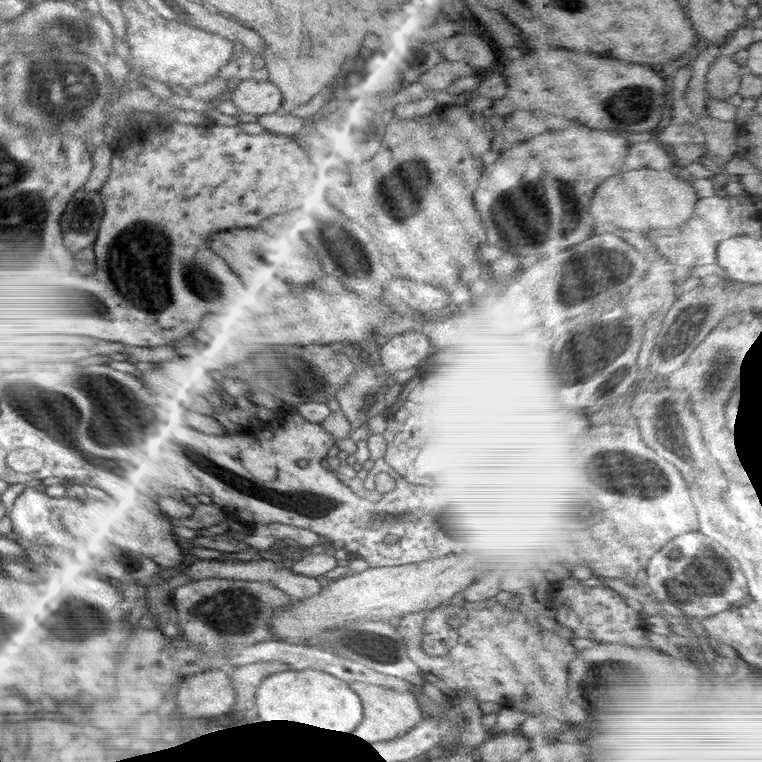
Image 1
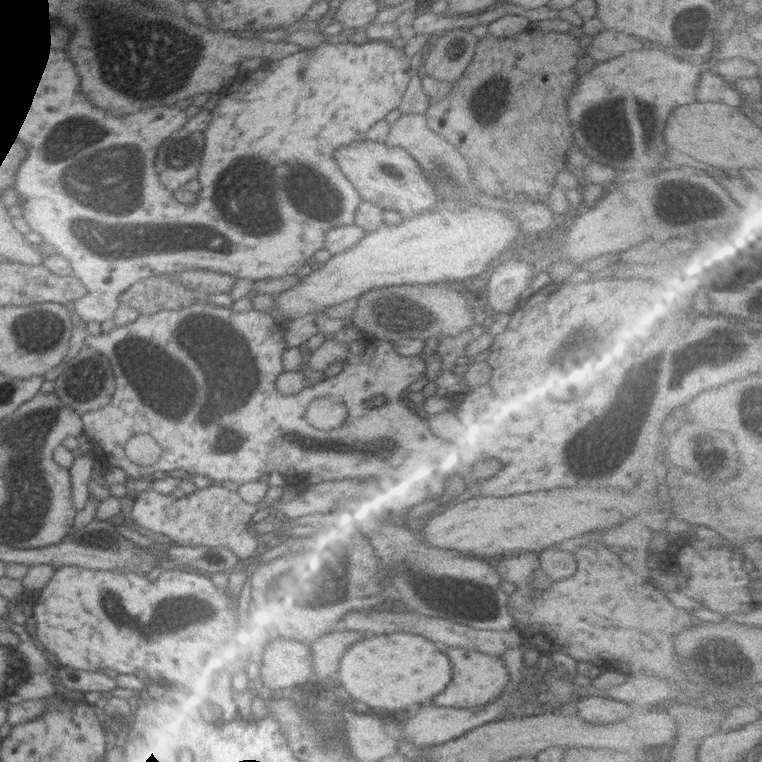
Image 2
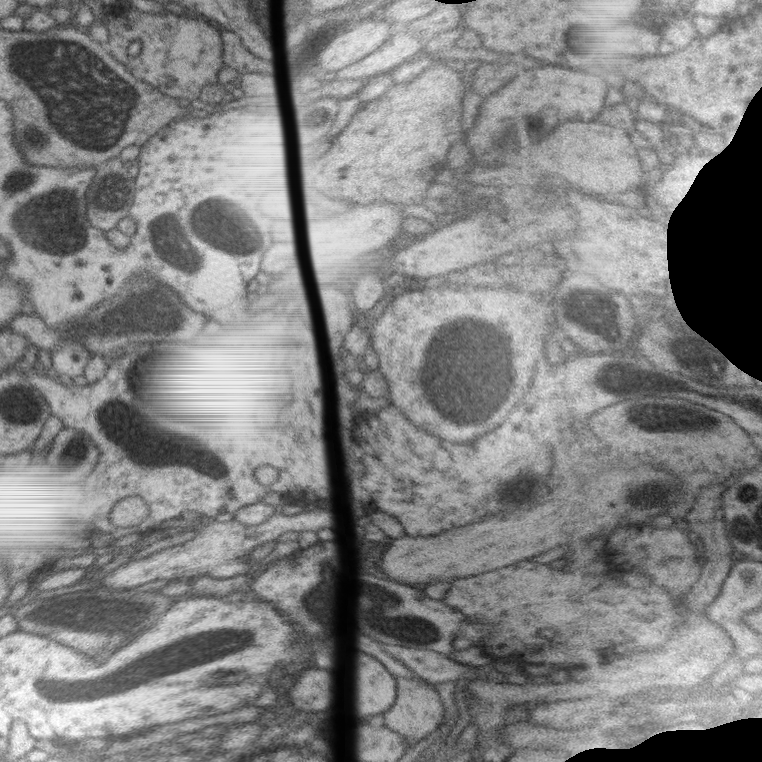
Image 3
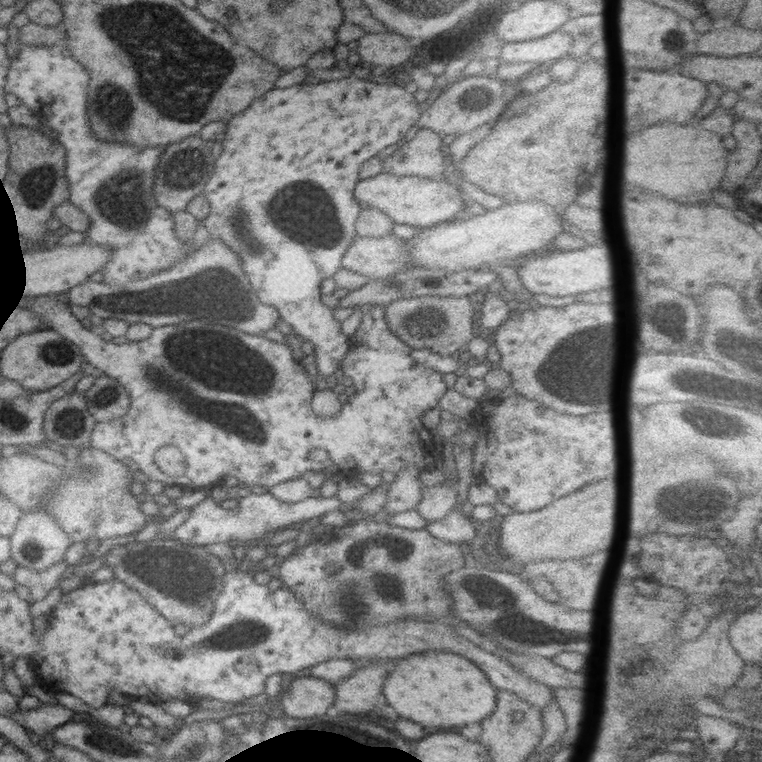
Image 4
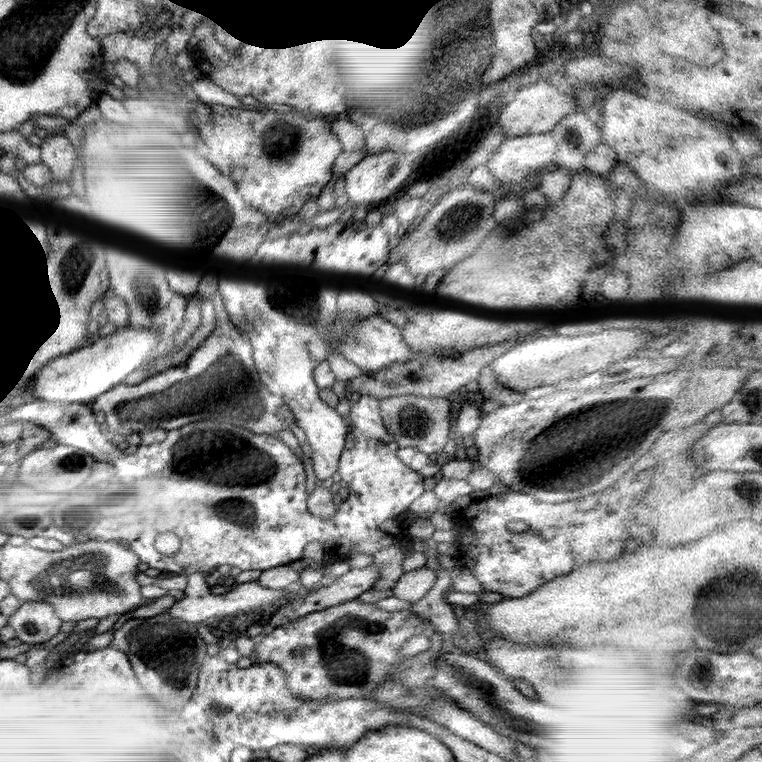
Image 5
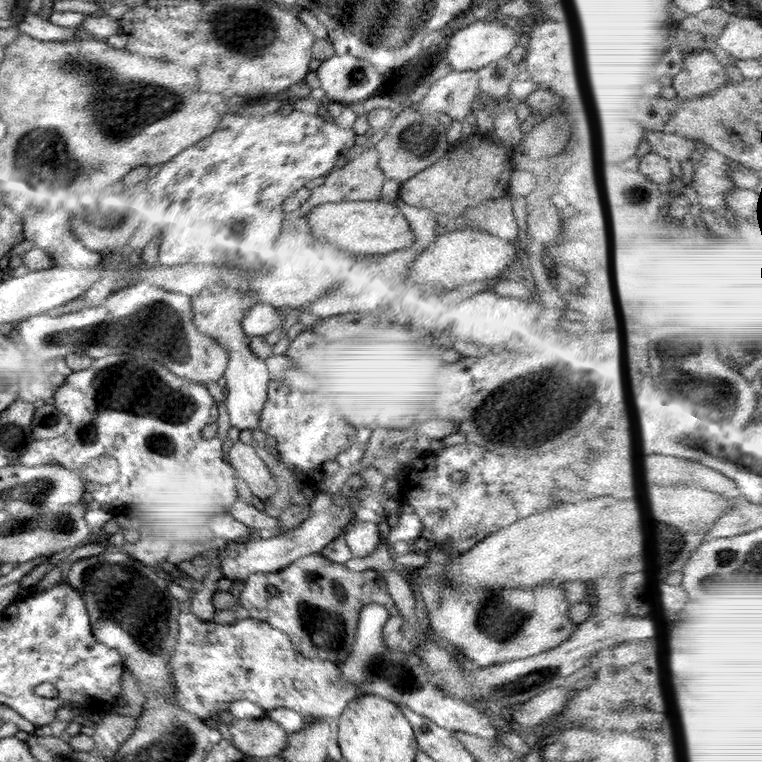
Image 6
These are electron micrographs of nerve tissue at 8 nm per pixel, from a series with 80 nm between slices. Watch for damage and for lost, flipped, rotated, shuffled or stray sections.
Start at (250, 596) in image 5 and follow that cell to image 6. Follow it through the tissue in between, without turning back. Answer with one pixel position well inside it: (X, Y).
(152, 549)

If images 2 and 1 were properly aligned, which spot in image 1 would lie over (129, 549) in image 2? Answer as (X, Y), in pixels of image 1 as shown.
(16, 565)

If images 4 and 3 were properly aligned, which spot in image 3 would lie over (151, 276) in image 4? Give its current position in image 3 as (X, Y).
(89, 300)

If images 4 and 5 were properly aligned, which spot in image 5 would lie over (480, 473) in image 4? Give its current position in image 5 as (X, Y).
(458, 564)

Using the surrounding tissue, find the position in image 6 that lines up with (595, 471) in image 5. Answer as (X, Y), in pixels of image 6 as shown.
(546, 434)

